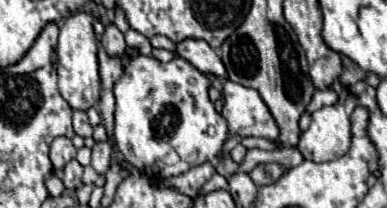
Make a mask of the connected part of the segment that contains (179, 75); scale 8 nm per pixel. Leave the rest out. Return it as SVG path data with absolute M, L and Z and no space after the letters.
M147 55L133 57L125 65L125 73L121 75L121 79L113 85L113 95L115 95L113 141L117 151L121 151L121 155L139 171L147 175L149 169L159 179L181 175L205 161L215 163L217 153L221 151L227 139L227 123L223 115L215 111L213 103L209 101L207 95L209 87L211 87L209 77L197 71L185 59L175 57L175 61L161 63L159 59Z

